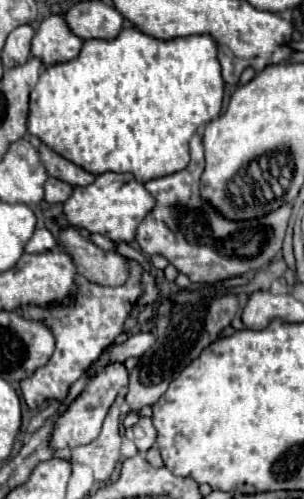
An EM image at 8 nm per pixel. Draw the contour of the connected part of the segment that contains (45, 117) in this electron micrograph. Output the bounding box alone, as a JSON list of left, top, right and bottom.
[27,27,223,183]

